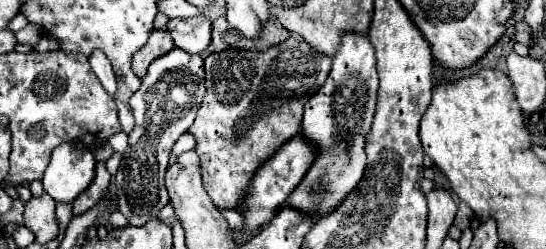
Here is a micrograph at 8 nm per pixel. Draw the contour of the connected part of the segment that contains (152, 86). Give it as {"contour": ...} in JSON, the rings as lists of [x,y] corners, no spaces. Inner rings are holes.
{"contour":[[[171,49],[161,59],[149,65],[149,73],[143,79],[139,91],[129,99],[135,127],[129,133],[129,147],[121,157],[121,167],[115,175],[117,207],[131,225],[145,225],[149,219],[157,219],[159,211],[169,203],[165,189],[165,171],[175,141],[185,133],[193,121],[197,109],[205,99],[205,71],[199,55],[189,55],[181,49]]]}

